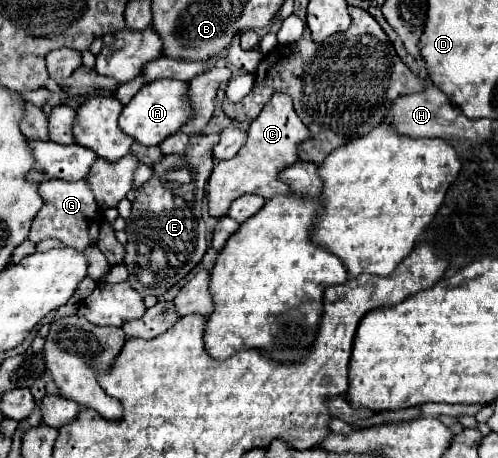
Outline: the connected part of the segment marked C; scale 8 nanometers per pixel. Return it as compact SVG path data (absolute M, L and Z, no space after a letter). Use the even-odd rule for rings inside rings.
M275 93L271 97L271 103L263 107L263 111L255 121L251 121L247 131L247 141L239 149L239 153L229 161L217 161L217 165L213 167L213 173L207 183L209 215L225 217L231 201L247 193L255 193L265 199L289 193L289 187L283 181L279 181L279 173L287 165L293 165L297 161L297 145L309 135L311 133L293 111L291 97L287 97L285 93Z

